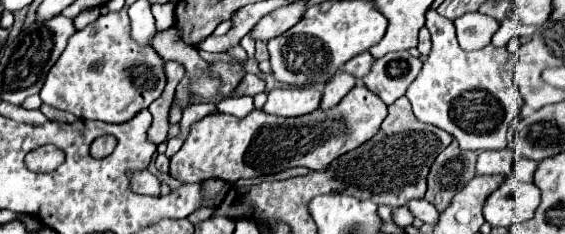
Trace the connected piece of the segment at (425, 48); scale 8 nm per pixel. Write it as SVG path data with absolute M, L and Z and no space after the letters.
M425 27L421 28L418 36L418 45L417 49L420 54L422 55L428 55L431 47L432 47L432 41L430 33L426 33Z

